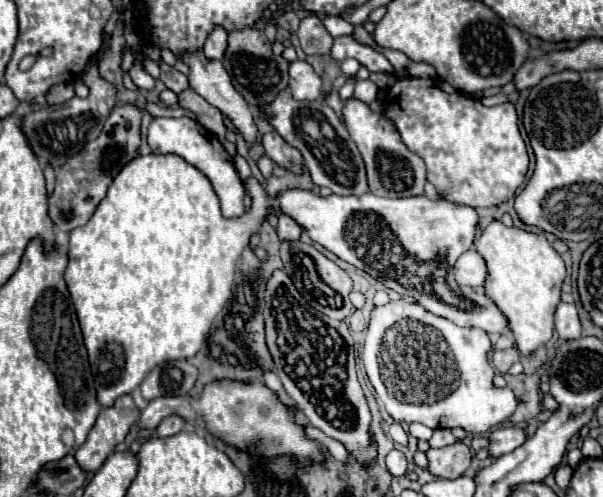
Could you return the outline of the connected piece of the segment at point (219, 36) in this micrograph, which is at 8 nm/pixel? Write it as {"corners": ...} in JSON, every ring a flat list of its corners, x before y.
{"corners":[[214,27,214,31,208,35,202,51,208,59,222,59,226,51,226,29,224,27]]}

